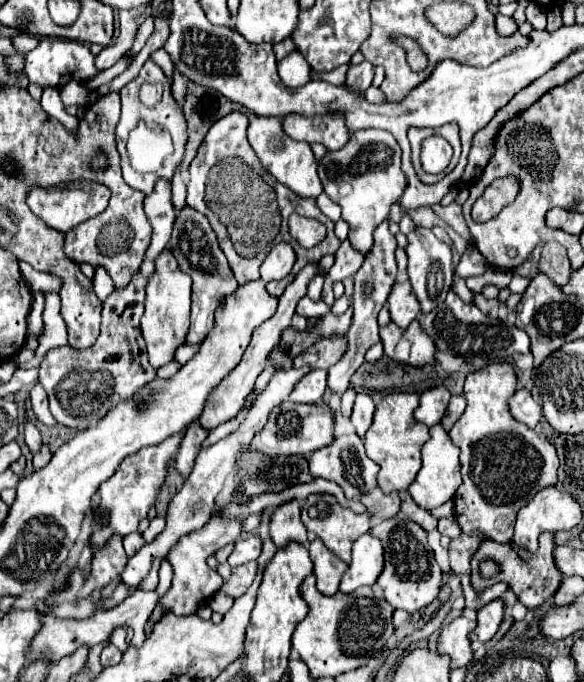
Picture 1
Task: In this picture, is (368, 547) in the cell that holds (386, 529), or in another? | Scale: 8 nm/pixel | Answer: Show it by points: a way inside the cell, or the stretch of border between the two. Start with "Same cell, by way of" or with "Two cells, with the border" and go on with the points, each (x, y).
Two cells, with the border (370, 531), (370, 533), (375, 538), (378, 538), (381, 541), (382, 547), (384, 548), (384, 566), (381, 575), (377, 578), (375, 587)

